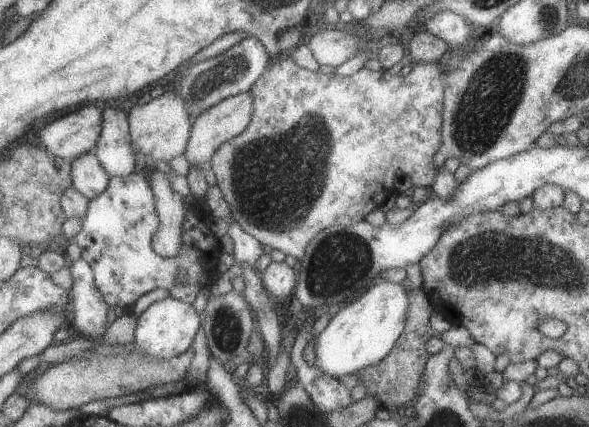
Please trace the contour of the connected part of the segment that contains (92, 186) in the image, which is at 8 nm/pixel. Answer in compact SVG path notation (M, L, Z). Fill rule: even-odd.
M95 151L73 161L72 177L74 187L90 201L108 189L111 179Z

